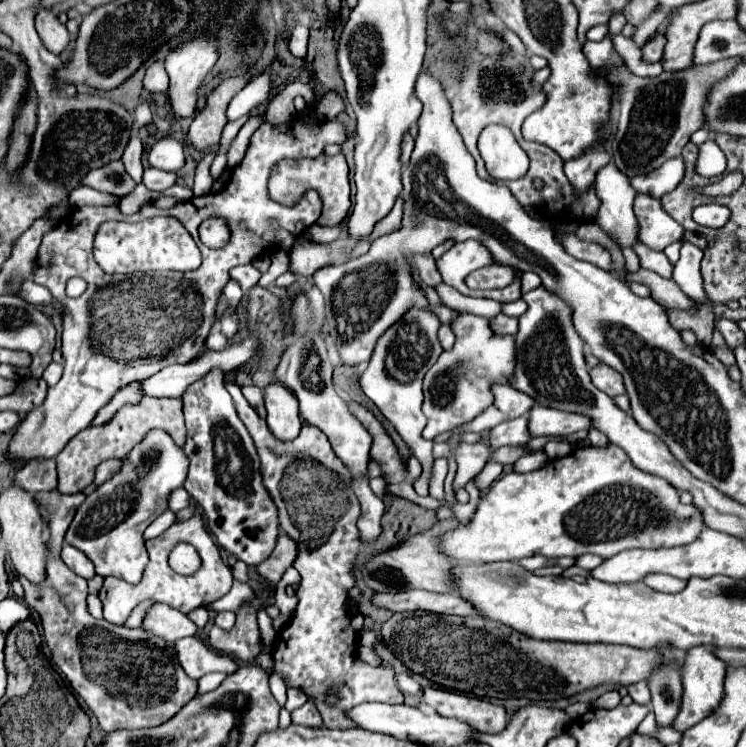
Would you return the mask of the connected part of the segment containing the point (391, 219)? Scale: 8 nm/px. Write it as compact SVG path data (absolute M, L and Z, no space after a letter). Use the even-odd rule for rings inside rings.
M398 197L394 209L380 221L380 225L376 225L374 235L372 235L370 241L374 241L376 237L380 237L380 235L384 235L384 233L388 233L388 231L392 231L392 229L396 229L396 227L400 225L400 215L402 215L402 199Z

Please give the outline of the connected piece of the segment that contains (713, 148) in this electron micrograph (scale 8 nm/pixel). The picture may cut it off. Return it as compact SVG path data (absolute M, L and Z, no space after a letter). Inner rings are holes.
M708 139L700 145L698 159L696 159L696 173L702 177L718 177L726 171L726 157L720 147Z

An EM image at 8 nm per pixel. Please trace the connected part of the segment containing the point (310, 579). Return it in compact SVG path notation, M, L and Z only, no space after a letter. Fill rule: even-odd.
M226 381L226 389L234 399L236 411L240 419L244 421L248 433L254 439L254 445L258 449L260 461L262 461L262 475L264 475L264 487L268 489L272 501L276 503L280 511L280 527L282 531L298 545L298 557L294 561L294 567L300 571L302 581L296 589L298 595L298 607L288 621L290 627L284 627L278 633L276 647L274 647L274 671L278 671L288 687L302 689L306 695L314 697L314 703L324 719L324 725L330 729L350 729L354 727L350 719L344 715L354 705L360 705L364 701L378 701L378 703L404 703L404 695L396 685L394 673L386 673L384 669L372 669L366 663L358 663L356 659L356 631L350 627L350 617L344 607L346 591L352 589L354 577L352 577L352 565L358 553L358 547L362 545L356 521L360 517L360 501L352 489L352 473L350 469L334 455L332 445L328 437L314 429L314 425L302 425L300 435L294 441L276 441L276 437L270 433L264 419L258 417L258 413L250 407L250 403L240 393L240 387L232 381ZM328 693L336 693L338 701L334 705L326 703Z

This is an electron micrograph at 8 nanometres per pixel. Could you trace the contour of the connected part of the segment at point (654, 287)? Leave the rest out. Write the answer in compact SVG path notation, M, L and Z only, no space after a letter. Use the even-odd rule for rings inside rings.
M638 269L636 273L632 271L624 271L624 279L626 283L642 283L646 287L650 287L650 297L660 303L666 311L674 309L674 311L690 311L696 307L696 303L676 285L676 281L672 279L664 279L660 275L656 275L654 271L648 269Z

